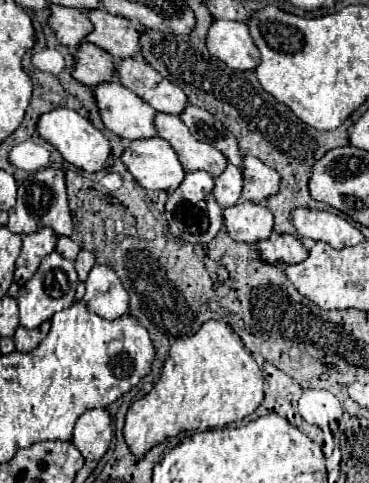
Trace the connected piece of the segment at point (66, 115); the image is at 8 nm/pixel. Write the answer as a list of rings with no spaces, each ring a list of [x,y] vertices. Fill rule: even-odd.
[[[58,108],[48,114],[42,114],[36,128],[38,128],[38,134],[46,142],[56,146],[60,150],[60,154],[66,158],[66,162],[74,164],[76,168],[82,168],[86,172],[100,172],[100,170],[108,168],[108,160],[112,154],[110,140],[98,128],[94,128],[88,118],[80,116],[76,110]]]

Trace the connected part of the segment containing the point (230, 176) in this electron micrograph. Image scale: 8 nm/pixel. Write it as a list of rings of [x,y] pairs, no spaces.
[[[228,164],[228,168],[216,178],[216,188],[214,188],[216,202],[222,208],[234,206],[242,196],[242,186],[244,186],[244,172],[234,164]]]

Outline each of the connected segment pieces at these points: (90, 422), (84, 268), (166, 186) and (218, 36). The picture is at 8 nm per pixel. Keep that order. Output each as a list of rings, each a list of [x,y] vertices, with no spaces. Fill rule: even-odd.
[[[104,408],[86,410],[74,426],[72,444],[86,460],[100,460],[112,442],[112,424]]]
[[[80,250],[80,254],[78,254],[78,258],[74,260],[74,264],[76,264],[78,278],[84,282],[84,280],[88,278],[88,272],[90,272],[92,266],[96,264],[96,258],[94,258],[94,254],[88,252],[88,250]]]
[[[164,138],[132,140],[122,162],[146,190],[176,190],[186,176],[174,148]]]
[[[214,20],[206,46],[212,56],[220,58],[232,70],[252,72],[256,70],[256,64],[260,64],[260,50],[248,32],[248,26],[242,22]]]

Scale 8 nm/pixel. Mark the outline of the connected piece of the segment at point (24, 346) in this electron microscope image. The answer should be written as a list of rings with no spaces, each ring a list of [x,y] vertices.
[[[18,326],[16,334],[14,334],[14,344],[16,344],[18,352],[30,352],[40,344],[42,338],[44,338],[44,334],[38,328],[36,330],[28,330],[28,328]]]

